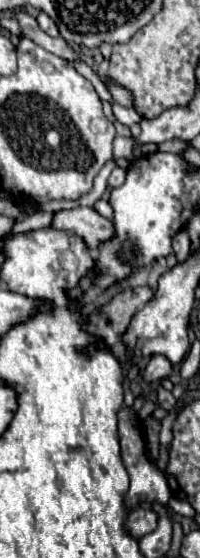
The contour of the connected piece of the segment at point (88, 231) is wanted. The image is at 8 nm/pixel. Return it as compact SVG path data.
M75 207L75 209L59 209L53 213L51 229L55 231L67 231L81 237L91 253L91 257L97 257L97 245L103 239L111 239L111 221L101 217L91 207Z

